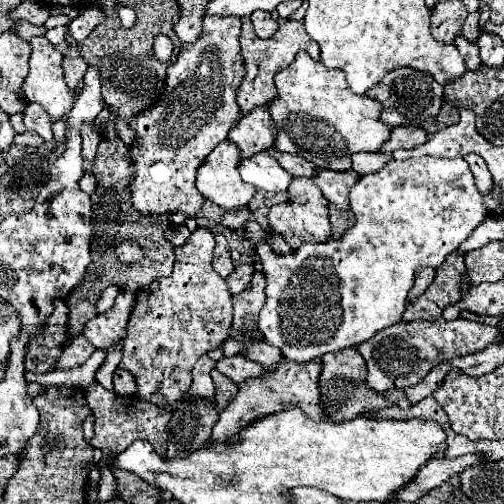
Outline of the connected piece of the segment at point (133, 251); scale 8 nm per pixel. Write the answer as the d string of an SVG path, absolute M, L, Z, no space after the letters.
M122 242L118 244L116 248L116 254L120 260L126 260L126 262L136 262L136 260L142 260L142 250L136 242Z

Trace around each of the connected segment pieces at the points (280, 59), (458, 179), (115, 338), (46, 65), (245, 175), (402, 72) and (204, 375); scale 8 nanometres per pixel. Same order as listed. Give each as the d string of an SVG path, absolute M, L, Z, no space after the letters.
M244 18L242 20L242 34L240 34L240 44L242 44L242 58L244 58L244 68L246 68L246 74L240 82L240 88L236 92L236 100L238 100L238 106L242 112L250 112L252 108L260 106L260 104L268 104L268 100L272 100L272 96L276 96L276 86L274 86L274 74L292 64L296 52L300 50L306 50L314 60L318 60L318 54L320 54L320 48L318 44L306 34L304 30L304 22L296 22L296 20L286 20L278 32L268 38L268 40L262 40L254 34L254 28L252 28L252 22L250 18Z
M434 156L410 158L410 160L390 160L378 172L370 172L370 174L360 176L360 180L350 190L350 208L352 208L356 220L338 240L330 238L328 242L320 242L320 244L304 244L292 256L276 256L268 242L258 244L258 256L262 260L264 276L266 276L266 304L260 310L258 326L264 334L264 338L270 344L278 346L282 350L282 354L290 360L308 362L308 360L320 358L328 352L338 352L342 348L348 348L348 346L354 346L354 344L360 344L360 342L372 338L372 334L382 330L382 328L388 328L388 326L400 322L402 314L404 314L404 308L406 308L406 296L408 296L410 288L414 286L414 272L422 266L436 266L438 268L446 260L446 256L456 252L458 246L468 238L468 234L488 216L488 212L484 208L484 198L476 188L476 180L474 180L466 160L462 160L462 158L452 158L450 160L450 158L434 158Z
M121 290L116 296L114 306L108 312L98 314L86 324L84 336L96 348L108 348L112 344L118 344L126 336L128 316L133 310L135 300L135 291Z
M34 36L30 40L32 44L32 54L30 54L30 70L28 70L28 76L24 78L22 82L22 96L28 104L36 102L40 104L52 122L64 118L70 110L72 110L72 104L76 102L78 94L66 86L64 82L64 74L62 74L62 54L46 40L46 36Z
M266 152L244 158L238 164L238 172L244 182L266 192L284 192L292 180L292 176Z
M396 68L388 72L374 88L366 92L366 96L382 104L380 120L388 126L418 126L440 112L442 98L444 98L442 86L436 80L432 80L430 74L412 68Z
M200 358L194 366L194 382L190 386L188 396L200 396L210 402L214 402L214 382L210 378L210 370L214 368L214 360L210 358Z

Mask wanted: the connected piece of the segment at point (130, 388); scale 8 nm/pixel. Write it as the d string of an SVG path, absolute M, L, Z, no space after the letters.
M114 372L114 392L120 396L132 396L136 392L136 382L134 376L128 372Z

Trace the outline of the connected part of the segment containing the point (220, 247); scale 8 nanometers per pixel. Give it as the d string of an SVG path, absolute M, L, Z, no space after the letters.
M216 232L214 238L216 238L216 248L214 248L212 266L214 266L214 270L216 270L222 278L226 278L226 276L232 272L232 268L234 268L234 262L232 262L232 258L230 258L230 246L228 246L228 240L224 238L222 232Z

